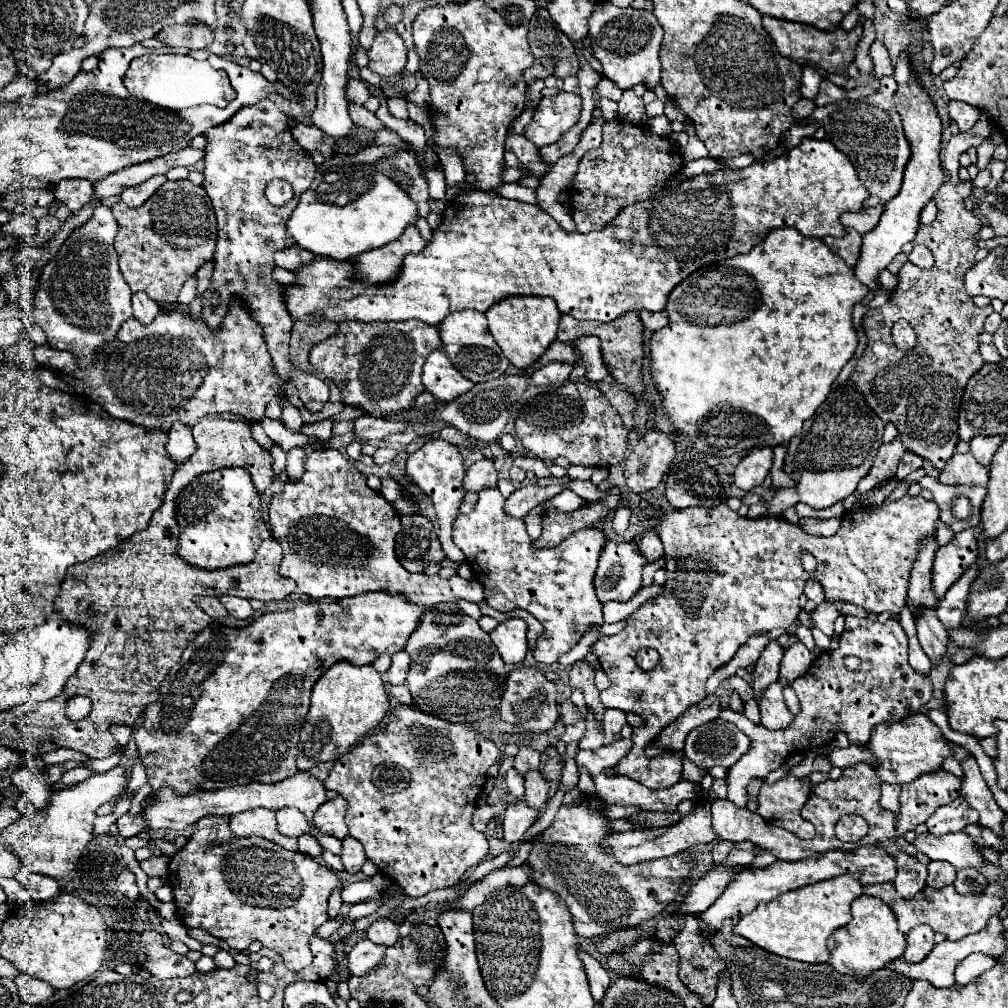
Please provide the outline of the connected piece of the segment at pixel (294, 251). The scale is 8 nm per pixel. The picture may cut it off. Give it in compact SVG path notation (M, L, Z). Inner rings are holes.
M292 245L292 247L276 253L276 265L286 271L292 271L292 273L296 273L300 267L304 267L312 261L314 261L314 255L308 253L306 249L302 249L300 245Z

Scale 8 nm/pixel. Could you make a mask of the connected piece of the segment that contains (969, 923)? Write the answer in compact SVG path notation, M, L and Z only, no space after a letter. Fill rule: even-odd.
M888 881L888 883L878 883L878 885L866 885L864 887L864 893L866 895L872 895L872 897L878 897L882 899L896 915L896 921L898 921L898 929L906 935L910 929L914 929L916 925L930 925L936 933L942 933L946 935L948 939L952 941L958 941L960 937L964 935L972 935L980 929L984 929L988 917L992 913L1000 913L1004 903L1002 903L1002 893L1000 893L1000 887L990 881L982 893L978 895L960 895L956 893L954 885L946 885L942 889L932 889L932 887L924 887L920 893L916 893L916 897L912 899L902 899L894 885Z

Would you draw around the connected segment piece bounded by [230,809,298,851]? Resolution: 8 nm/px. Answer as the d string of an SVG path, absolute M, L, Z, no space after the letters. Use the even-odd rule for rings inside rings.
M250 809L248 813L240 813L230 817L230 831L236 837L264 837L282 845L284 849L298 851L298 843L294 837L286 837L276 827L276 817L270 809Z

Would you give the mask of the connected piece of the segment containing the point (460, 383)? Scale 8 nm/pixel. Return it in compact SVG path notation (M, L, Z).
M434 351L428 355L422 381L426 391L430 391L442 403L454 401L474 387L474 383L462 377L462 373L448 361L444 351Z

